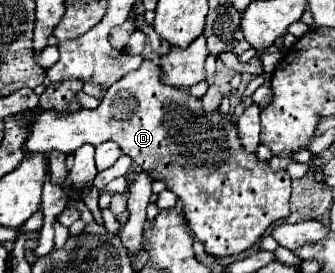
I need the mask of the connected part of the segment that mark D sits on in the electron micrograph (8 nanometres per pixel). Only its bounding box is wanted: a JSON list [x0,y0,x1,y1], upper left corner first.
[25,61,291,257]

